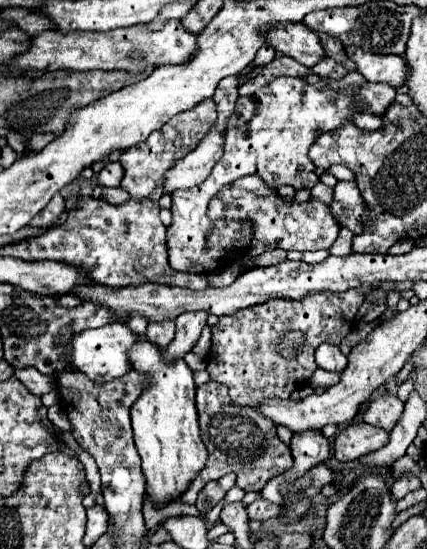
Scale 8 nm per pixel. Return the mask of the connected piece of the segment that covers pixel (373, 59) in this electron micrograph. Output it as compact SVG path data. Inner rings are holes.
M346 47L346 55L356 63L356 71L370 83L390 83L402 87L406 79L406 63L400 55L366 53L360 47Z

